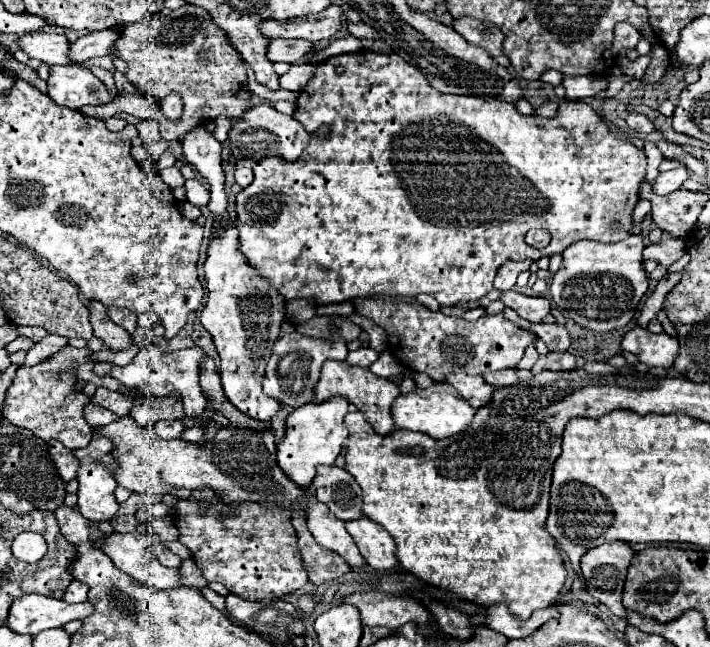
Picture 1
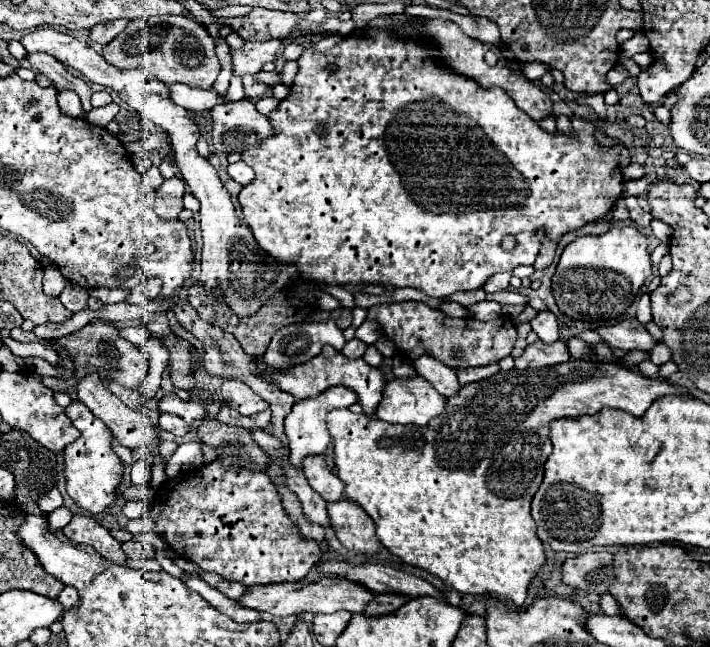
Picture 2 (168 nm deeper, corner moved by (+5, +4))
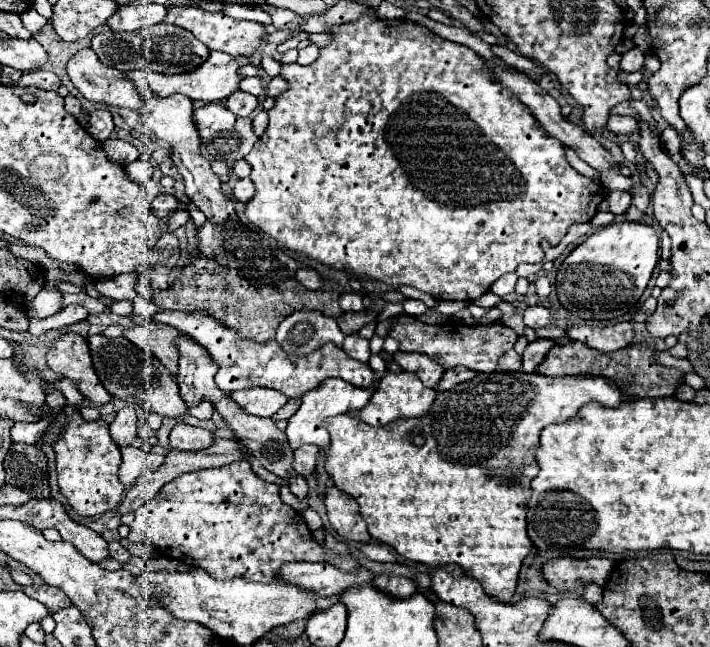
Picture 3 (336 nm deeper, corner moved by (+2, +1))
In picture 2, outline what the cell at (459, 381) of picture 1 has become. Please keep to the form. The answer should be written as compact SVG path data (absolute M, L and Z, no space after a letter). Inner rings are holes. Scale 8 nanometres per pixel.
M421 355L417 361L411 363L415 373L421 375L425 381L429 381L443 397L451 397L461 389L455 371L449 369L447 365L441 365L441 361L437 361L435 357Z

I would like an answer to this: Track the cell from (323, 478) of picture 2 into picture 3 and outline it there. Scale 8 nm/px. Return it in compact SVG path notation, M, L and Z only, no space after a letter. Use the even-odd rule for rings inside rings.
M304 446L304 448L294 450L294 470L304 478L316 476L318 454L320 454L320 448L316 446Z

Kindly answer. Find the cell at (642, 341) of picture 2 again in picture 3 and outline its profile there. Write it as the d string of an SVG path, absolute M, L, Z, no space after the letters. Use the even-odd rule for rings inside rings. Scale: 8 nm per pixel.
M628 322L614 326L570 326L568 336L600 352L614 352L618 348L626 348L628 344L632 344L634 330Z

